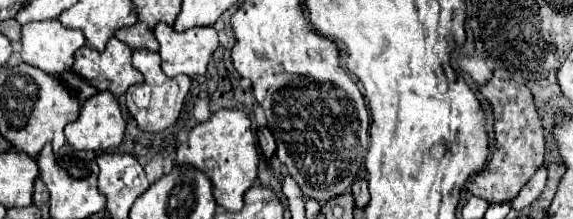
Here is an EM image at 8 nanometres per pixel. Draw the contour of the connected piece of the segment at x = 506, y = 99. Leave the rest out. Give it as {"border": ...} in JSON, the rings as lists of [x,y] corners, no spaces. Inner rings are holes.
{"border":[[[496,69],[494,77],[480,87],[482,95],[494,107],[494,133],[496,133],[496,151],[478,177],[472,179],[468,191],[476,197],[486,199],[488,203],[508,203],[518,191],[528,183],[528,179],[536,173],[536,169],[544,161],[546,141],[542,119],[536,111],[532,93],[526,85],[520,85],[512,79],[512,73],[506,69]]]}

